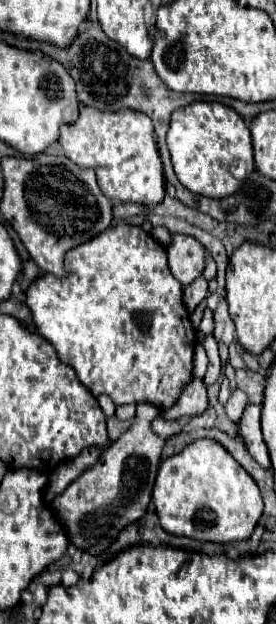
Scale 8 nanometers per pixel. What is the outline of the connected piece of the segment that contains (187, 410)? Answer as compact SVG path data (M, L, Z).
M193 379L181 393L179 401L173 407L161 411L160 416L167 421L181 417L197 417L203 415L207 407L207 387L201 379Z

